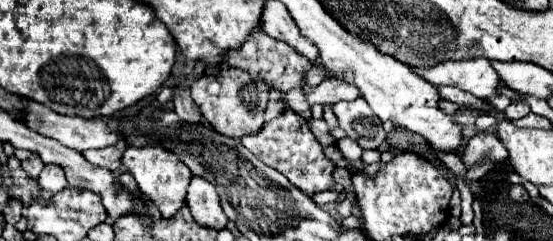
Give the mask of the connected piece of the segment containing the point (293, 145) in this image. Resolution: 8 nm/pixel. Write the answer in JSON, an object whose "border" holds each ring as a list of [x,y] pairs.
{"border":[[[291,109],[285,111],[285,117],[279,117],[279,119],[273,119],[269,123],[265,123],[263,129],[257,135],[243,137],[241,143],[259,161],[263,161],[265,165],[283,173],[293,185],[297,185],[299,191],[303,191],[309,197],[313,197],[315,193],[325,191],[327,187],[333,185],[333,177],[331,177],[333,163],[323,155],[323,147],[313,137],[307,121]]]}

